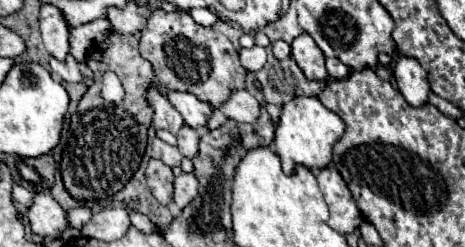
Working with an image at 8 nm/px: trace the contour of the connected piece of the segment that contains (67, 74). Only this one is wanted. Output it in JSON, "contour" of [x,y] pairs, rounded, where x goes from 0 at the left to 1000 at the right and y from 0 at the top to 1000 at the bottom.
{"contour":[[[146,219],[138,251],[125,251],[120,235],[108,235],[108,275],[116,300],[125,300],[138,332],[176,332],[176,300],[168,283],[168,251]]]}

